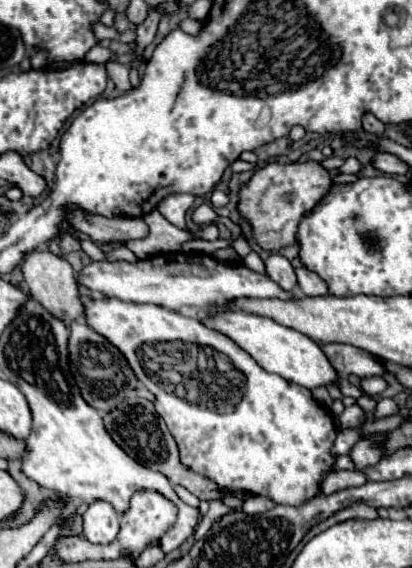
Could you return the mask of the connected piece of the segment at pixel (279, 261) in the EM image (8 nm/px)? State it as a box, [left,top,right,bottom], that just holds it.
[264,253,296,291]

